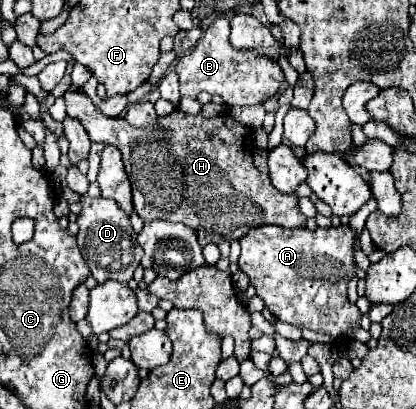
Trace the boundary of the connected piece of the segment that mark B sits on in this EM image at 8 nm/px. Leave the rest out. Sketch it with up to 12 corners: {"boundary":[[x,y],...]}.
{"boundary":[[218,16],[178,60],[180,94],[250,106],[280,94],[280,64],[234,50]]}

